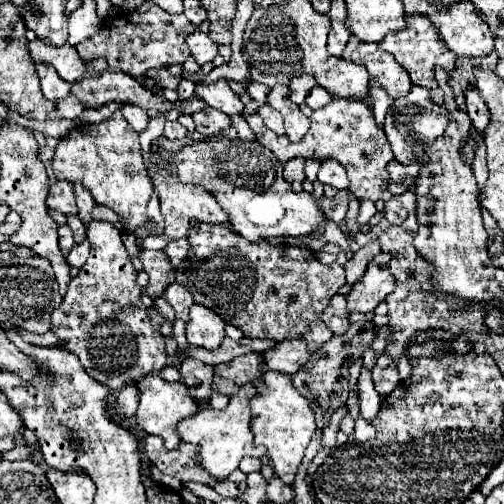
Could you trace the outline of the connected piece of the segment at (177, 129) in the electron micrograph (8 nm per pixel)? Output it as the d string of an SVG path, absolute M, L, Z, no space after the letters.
M168 121L164 127L164 137L182 139L182 137L186 137L186 127L182 127L178 121Z

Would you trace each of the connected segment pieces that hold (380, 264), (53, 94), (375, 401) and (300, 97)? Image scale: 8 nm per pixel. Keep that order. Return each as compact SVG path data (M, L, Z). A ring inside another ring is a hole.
M378 253L370 261L364 277L352 285L346 297L350 313L370 313L394 291L394 277L388 271L388 261L388 253Z
M38 63L36 65L36 71L38 71L38 77L40 77L40 85L42 85L42 93L46 99L50 101L60 101L64 97L70 95L70 89L72 85L68 81L62 81L56 73L56 69L52 69L52 65L44 65L44 63Z
M362 369L362 373L360 373L358 399L360 399L360 417L364 417L366 423L372 423L382 401L378 397L378 393L374 391L374 385L370 385L370 371L368 369Z
M306 73L294 77L292 83L290 83L290 99L294 103L298 103L298 105L304 103L304 99L312 91L312 87L316 87L316 79L314 77L308 77Z

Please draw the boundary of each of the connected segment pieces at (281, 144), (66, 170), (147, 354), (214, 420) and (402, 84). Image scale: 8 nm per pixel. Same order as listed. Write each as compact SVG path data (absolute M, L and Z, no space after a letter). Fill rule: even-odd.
M334 99L322 109L312 111L310 115L310 131L302 137L302 141L294 143L288 141L288 137L278 137L276 133L268 131L266 125L262 123L262 117L258 113L250 115L248 119L250 129L256 133L258 143L268 147L280 163L286 163L292 157L304 157L304 159L336 159L344 169L348 171L348 189L354 197L358 199L370 199L378 201L382 191L388 187L388 171L386 163L394 159L394 153L390 149L390 143L384 135L384 131L374 123L372 109L368 105L360 105L360 101L344 101L344 99Z
M120 111L98 125L80 125L72 129L64 139L60 139L52 167L58 181L84 185L100 205L124 215L128 231L150 221L146 215L146 203L154 193L154 187L142 163L138 133Z
M92 221L88 225L88 241L92 245L90 257L84 267L80 267L78 275L72 277L68 291L60 303L60 307L50 317L50 331L60 339L60 347L78 355L86 373L100 381L100 385L120 391L138 379L162 371L168 365L166 349L164 349L164 335L152 327L148 309L142 303L142 289L136 283L136 269L122 245L122 233L106 221Z
M248 383L244 385L244 389L238 389L236 395L230 397L226 409L216 411L216 409L202 409L196 415L184 419L178 423L176 431L180 435L182 441L186 443L196 443L200 445L200 459L204 469L218 477L218 479L226 479L232 471L238 469L238 463L244 457L264 457L266 449L262 445L254 445L254 437L252 437L252 413L250 413L250 399L256 397L258 389Z
M352 39L348 43L348 49L344 53L350 61L364 63L370 77L392 97L404 97L412 89L412 81L408 77L408 71L384 49L380 49L376 43L364 43L360 39Z

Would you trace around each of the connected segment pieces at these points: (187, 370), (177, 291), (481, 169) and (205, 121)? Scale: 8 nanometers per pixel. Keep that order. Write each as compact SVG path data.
M188 357L184 363L180 363L180 375L182 381L190 389L190 397L196 401L206 401L212 395L212 365L204 365L198 359Z
M172 283L166 291L164 291L164 299L174 307L176 317L182 321L188 321L188 309L194 303L192 293L188 293L188 289L184 289L184 285L180 283Z
M476 137L476 157L474 157L474 163L472 163L472 171L474 171L474 177L476 177L476 183L478 183L478 189L484 187L484 181L488 179L488 169L486 169L486 145L480 137Z
M204 107L202 111L192 115L196 123L196 131L202 135L220 135L226 127L232 125L232 119L226 113L220 113L218 109Z

